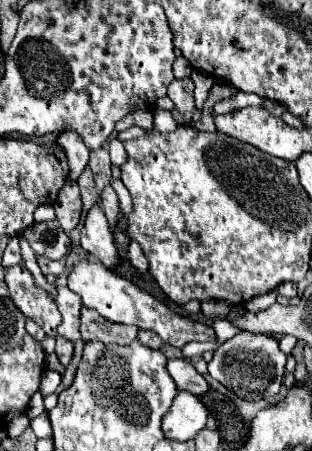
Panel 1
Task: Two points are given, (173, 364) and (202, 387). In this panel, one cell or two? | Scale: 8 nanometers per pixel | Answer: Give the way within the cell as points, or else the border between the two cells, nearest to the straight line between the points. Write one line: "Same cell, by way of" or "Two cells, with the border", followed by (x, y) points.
Same cell, by way of (202, 384)

